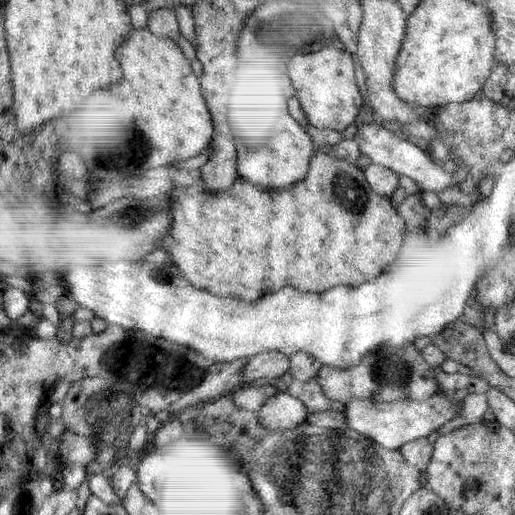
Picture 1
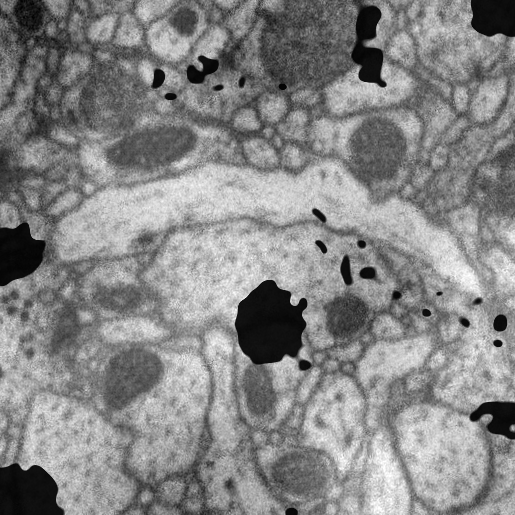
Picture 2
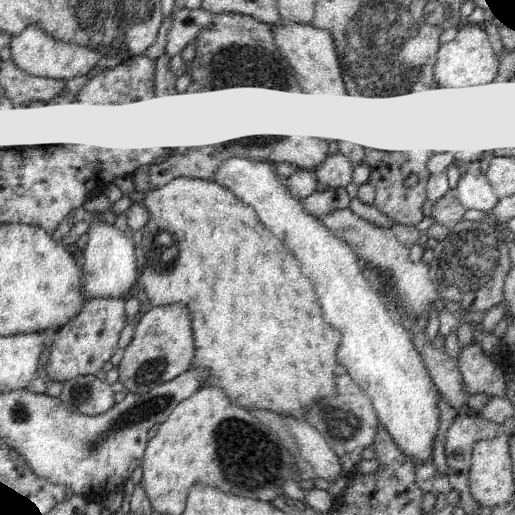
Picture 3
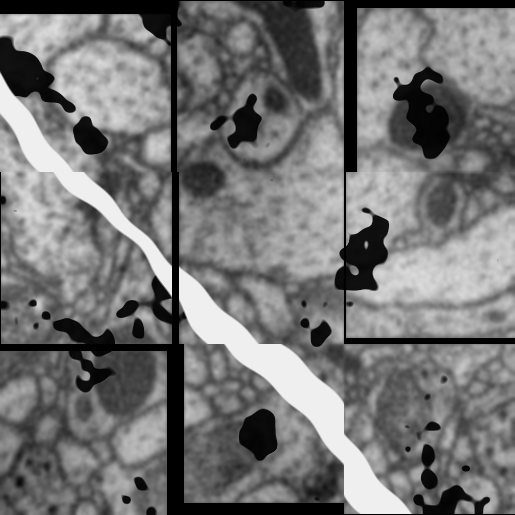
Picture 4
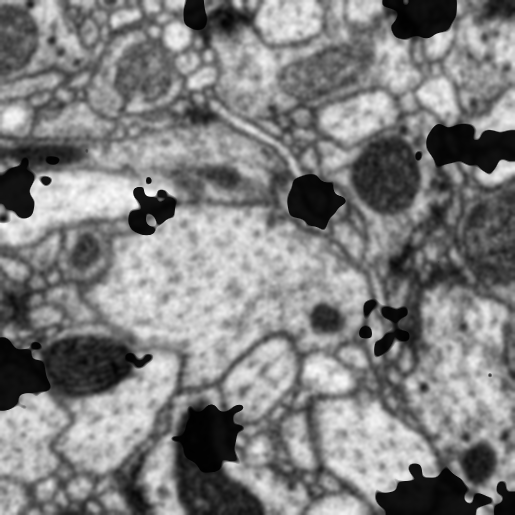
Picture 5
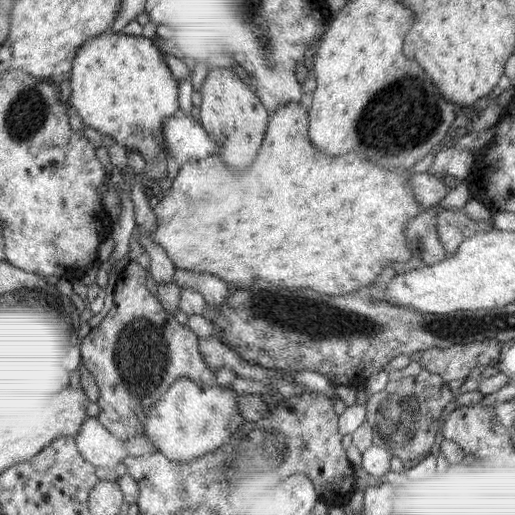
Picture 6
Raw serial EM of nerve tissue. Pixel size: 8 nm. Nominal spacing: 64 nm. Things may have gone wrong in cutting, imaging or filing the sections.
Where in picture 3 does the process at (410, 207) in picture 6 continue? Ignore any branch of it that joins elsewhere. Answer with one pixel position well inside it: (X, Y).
(264, 348)

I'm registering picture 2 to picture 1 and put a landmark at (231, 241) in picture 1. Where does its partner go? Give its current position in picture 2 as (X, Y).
(219, 266)

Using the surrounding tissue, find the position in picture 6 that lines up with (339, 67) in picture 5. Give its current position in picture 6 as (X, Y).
(221, 480)

